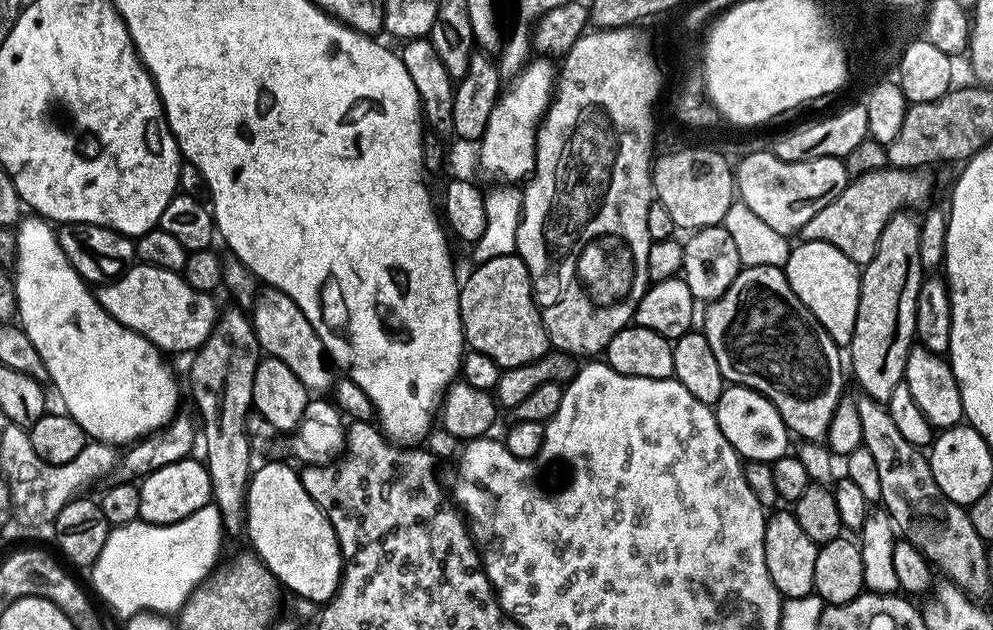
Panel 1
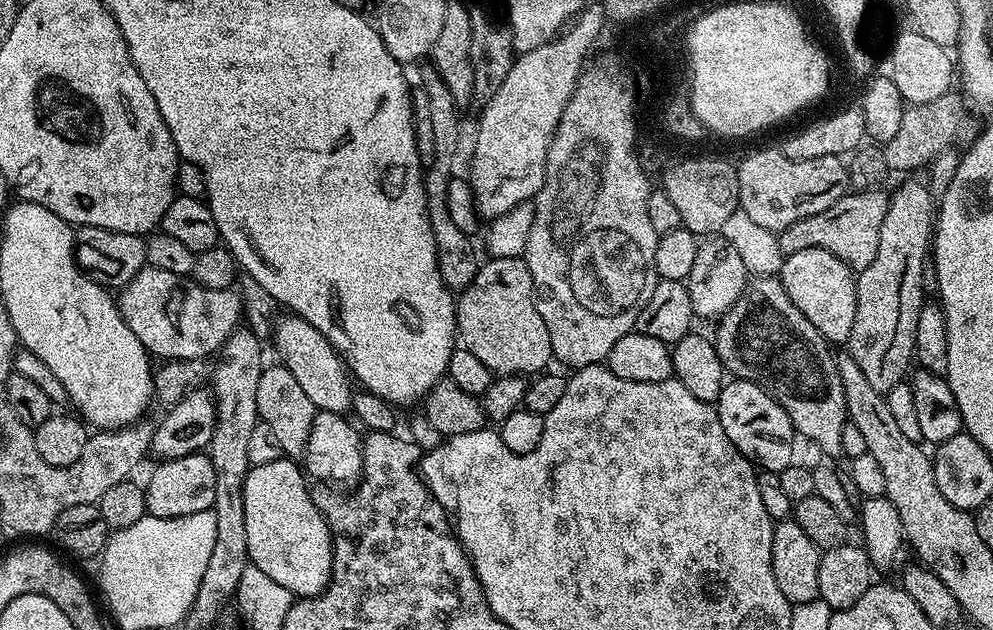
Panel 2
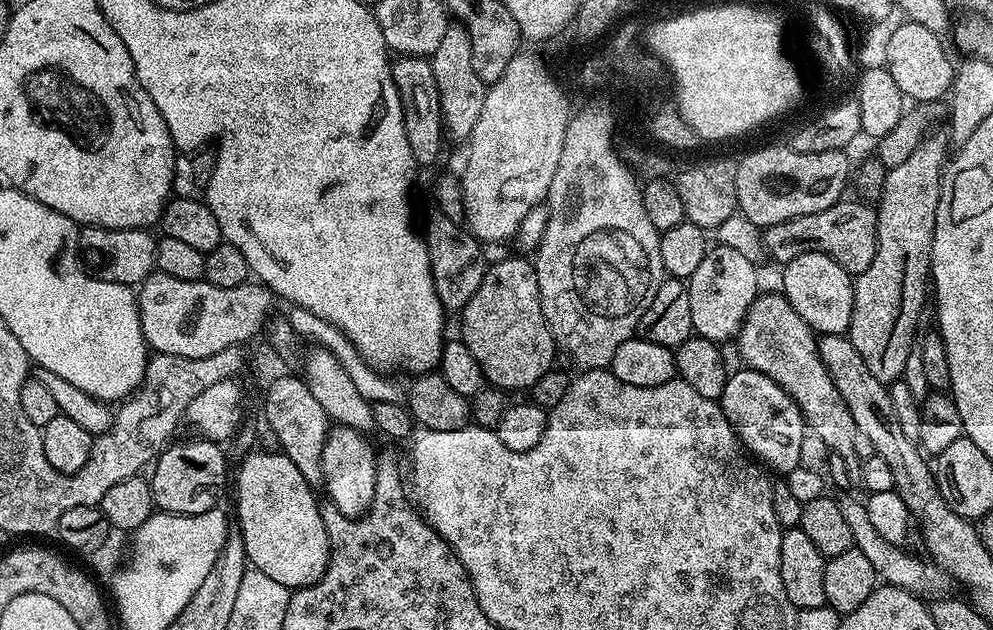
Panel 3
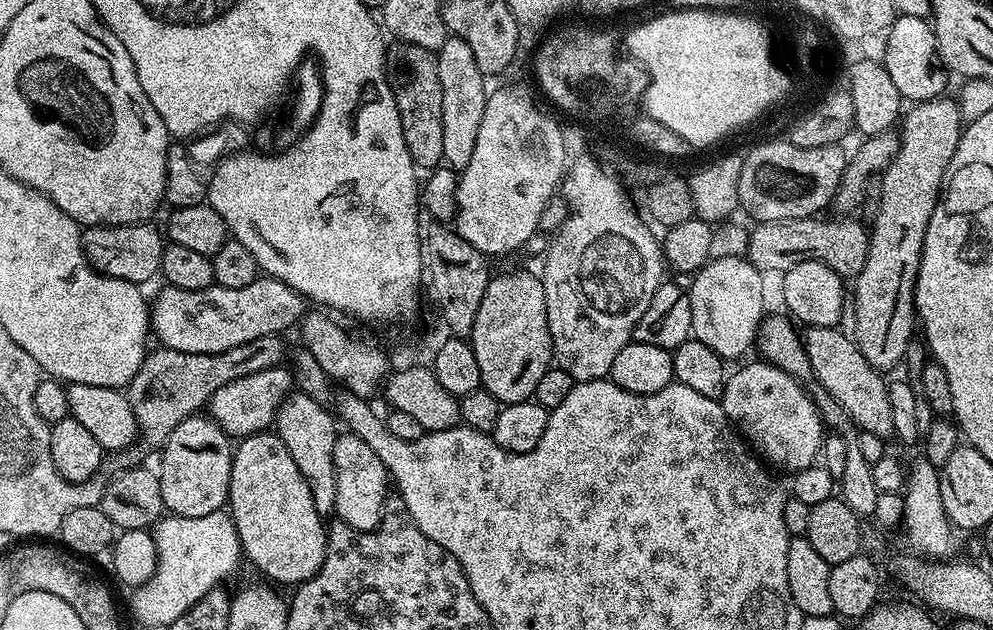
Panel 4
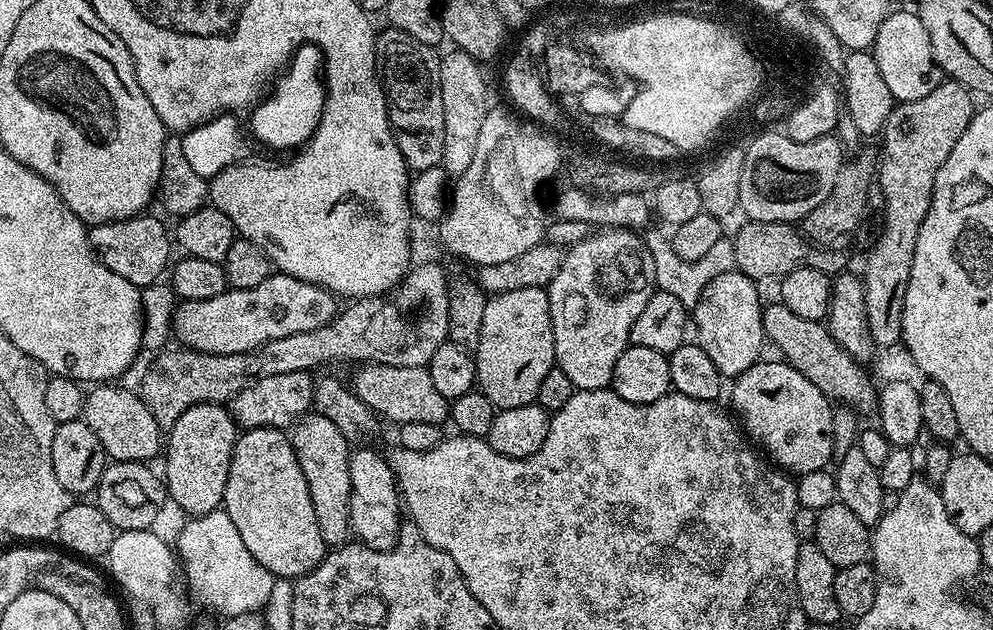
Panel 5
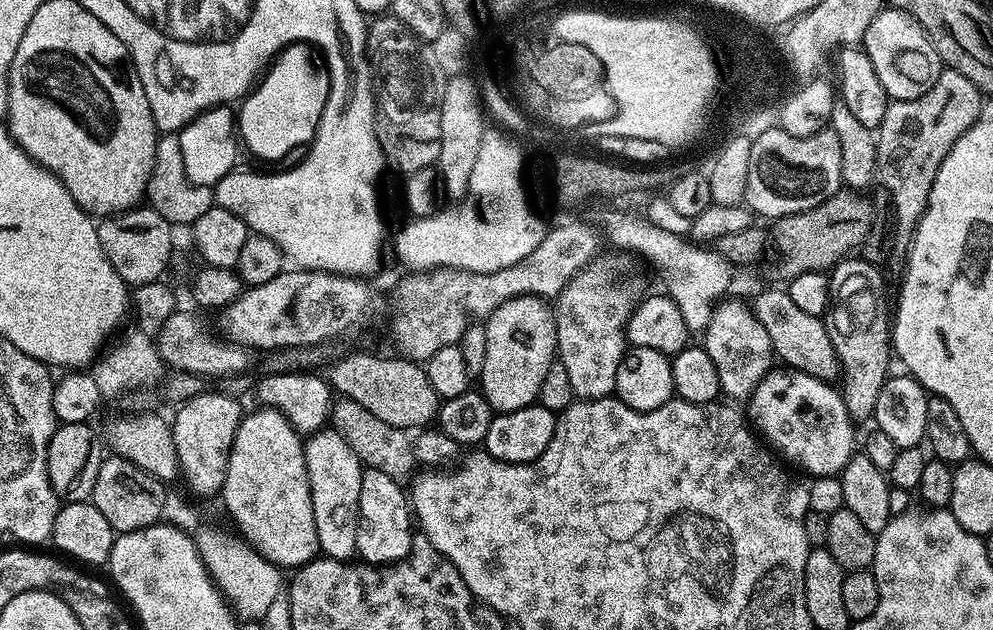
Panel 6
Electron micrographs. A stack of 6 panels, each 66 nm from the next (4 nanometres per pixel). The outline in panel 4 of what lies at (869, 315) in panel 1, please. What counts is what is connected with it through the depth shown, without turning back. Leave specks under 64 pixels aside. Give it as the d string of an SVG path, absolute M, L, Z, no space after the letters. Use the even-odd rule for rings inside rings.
M941 94L934 100L921 100L913 103L911 107L909 107L912 108L909 112L907 109L907 111L903 113L902 119L898 124L898 135L900 137L898 154L894 154L890 166L885 168L880 176L880 205L870 224L866 262L862 266L862 270L854 278L854 284L856 284L856 332L854 331L854 339L857 346L860 347L861 354L866 358L866 362L870 362L870 366L877 370L885 370L884 368L894 367L895 364L907 354L908 343L912 340L912 327L915 329L918 324L918 317L916 314L916 279L918 278L918 270L920 269L920 259L922 258L922 246L924 245L926 226L930 222L930 218L936 209L936 204L941 198L942 189L944 187L944 174L948 170L948 163L954 158L954 150L958 150L958 142L960 141L960 134L962 131L962 119L957 101L952 98L947 100L946 97L947 95Z

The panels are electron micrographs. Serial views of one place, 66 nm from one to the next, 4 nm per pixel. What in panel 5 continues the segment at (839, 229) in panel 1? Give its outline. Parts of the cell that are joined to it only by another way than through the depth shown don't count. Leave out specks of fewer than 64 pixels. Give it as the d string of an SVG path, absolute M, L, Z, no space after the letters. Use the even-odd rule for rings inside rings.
M748 220L737 230L736 236L731 237L731 242L734 246L736 268L757 282L768 280L771 276L782 278L795 268L817 268L829 274L839 274L846 268L842 253L832 252L836 250L809 242L803 231L792 224Z

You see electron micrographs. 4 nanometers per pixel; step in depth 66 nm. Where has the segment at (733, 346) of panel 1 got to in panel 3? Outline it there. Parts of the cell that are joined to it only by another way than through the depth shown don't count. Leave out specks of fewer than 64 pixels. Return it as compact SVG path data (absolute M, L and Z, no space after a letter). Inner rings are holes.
M779 291L757 295L757 298L744 315L740 330L735 337L734 345L740 351L743 363L755 372L770 377L800 407L805 425L825 444L829 453L846 462L846 473L859 473L862 462L858 454L854 454L854 418L850 418L850 410L846 410L846 402L842 402L842 394L830 378L826 366L818 354L818 336L812 327L802 318L798 318L798 310L790 306L790 302Z

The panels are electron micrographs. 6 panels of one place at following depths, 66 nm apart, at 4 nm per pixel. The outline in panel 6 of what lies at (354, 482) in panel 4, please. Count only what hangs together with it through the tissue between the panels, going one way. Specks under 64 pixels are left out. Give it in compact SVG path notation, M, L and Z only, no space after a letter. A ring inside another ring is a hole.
M365 467L361 474L362 488L358 493L360 507L360 537L356 540L356 551L359 559L365 564L393 564L408 556L412 549L414 520L410 515L410 500L402 489L401 481L390 478L390 474L382 474L382 470Z

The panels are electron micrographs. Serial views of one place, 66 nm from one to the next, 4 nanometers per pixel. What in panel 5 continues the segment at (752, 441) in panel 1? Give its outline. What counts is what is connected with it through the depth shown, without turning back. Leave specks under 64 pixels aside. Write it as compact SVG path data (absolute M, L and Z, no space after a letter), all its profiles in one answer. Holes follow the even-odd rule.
M761 359L747 374L731 381L731 411L743 431L761 449L764 447L785 473L803 474L819 468L827 469L828 460L833 459L833 401L824 396L810 378L798 374L798 370L791 368L783 359L775 359Z

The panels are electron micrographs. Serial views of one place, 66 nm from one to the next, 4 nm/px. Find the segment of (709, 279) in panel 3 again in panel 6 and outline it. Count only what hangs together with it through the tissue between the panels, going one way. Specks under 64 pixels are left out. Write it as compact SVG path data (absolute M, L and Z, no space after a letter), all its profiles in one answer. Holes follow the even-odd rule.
M721 299L711 309L708 325L702 333L702 347L708 351L710 362L714 362L718 370L721 393L725 397L733 396L728 397L733 401L744 402L751 395L757 381L767 372L773 371L774 353L770 334L766 334L762 322L758 322L755 311L749 305L747 308L740 300L728 299Z

